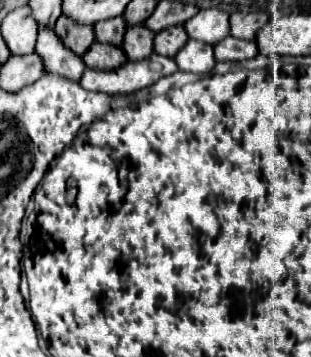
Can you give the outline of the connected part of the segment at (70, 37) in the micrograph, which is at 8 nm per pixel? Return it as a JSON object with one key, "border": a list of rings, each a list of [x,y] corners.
{"border":[[[61,16],[55,24],[57,36],[61,36],[63,44],[77,52],[79,56],[85,54],[85,50],[95,42],[95,32],[91,24],[77,24],[77,20],[71,20],[69,16]]]}

